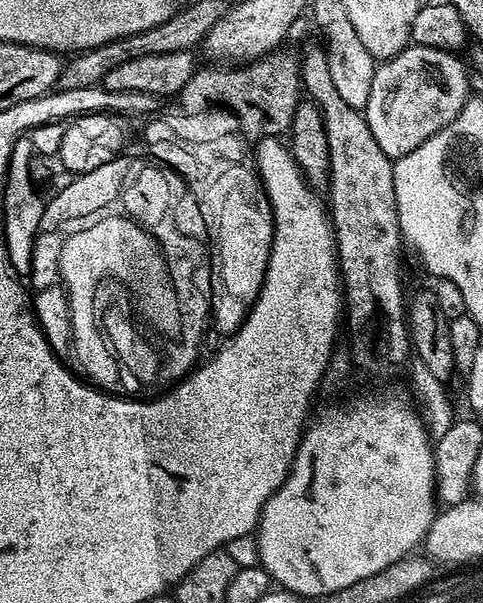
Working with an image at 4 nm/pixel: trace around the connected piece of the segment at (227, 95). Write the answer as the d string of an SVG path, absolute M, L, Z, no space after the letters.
M274 51L258 61L241 63L236 67L198 68L192 79L181 89L180 108L187 113L203 113L207 103L224 107L237 116L241 133L249 139L280 138L288 134L295 119L297 106L303 101L303 84L301 57L285 52Z

